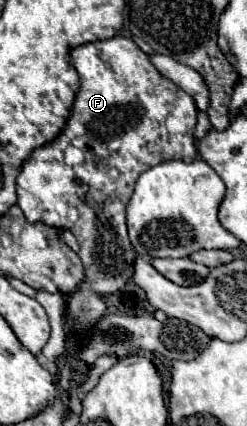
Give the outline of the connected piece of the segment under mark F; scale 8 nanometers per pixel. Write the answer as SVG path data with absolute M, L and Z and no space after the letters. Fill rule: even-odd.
M113 36L101 42L89 42L71 50L73 66L79 72L81 88L77 92L71 116L65 130L49 144L37 148L33 156L23 164L21 174L17 176L17 206L25 214L27 222L41 220L49 226L59 226L77 238L81 250L79 258L85 266L87 280L71 294L65 308L65 324L75 332L89 332L91 326L105 314L107 304L101 294L111 294L121 290L131 280L131 262L135 252L127 238L125 208L131 200L135 180L141 172L165 162L181 160L193 162L197 158L197 142L193 138L193 128L197 122L195 100L175 86L171 80L163 78L155 66L149 62L149 56L125 36ZM75 146L83 152L85 160L77 166L65 164L65 150Z

